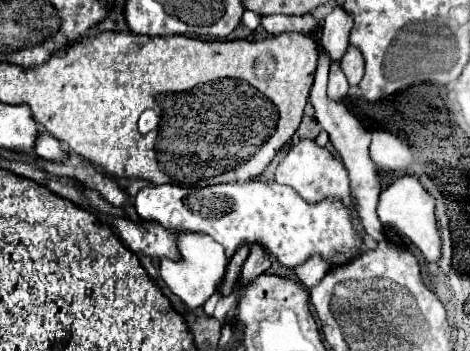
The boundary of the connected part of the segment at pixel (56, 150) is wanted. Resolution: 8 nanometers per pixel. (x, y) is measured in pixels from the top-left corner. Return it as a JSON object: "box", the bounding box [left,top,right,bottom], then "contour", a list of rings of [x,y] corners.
{"box":[36,134,68,162],"contour":[[[40,134],[38,136],[38,144],[36,144],[36,154],[46,158],[46,160],[56,160],[62,162],[68,158],[68,152],[60,146],[58,140],[54,140],[54,136],[50,134]]]}

